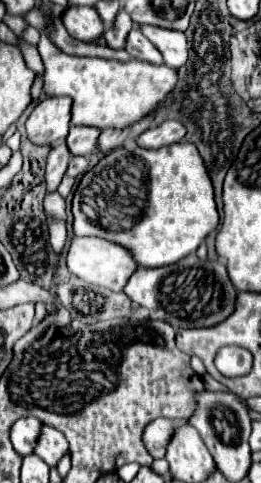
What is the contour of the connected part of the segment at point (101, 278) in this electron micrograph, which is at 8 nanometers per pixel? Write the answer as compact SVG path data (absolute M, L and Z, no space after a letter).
M74 238L70 244L70 250L68 250L70 274L74 274L94 286L108 288L112 292L122 292L128 278L134 274L136 268L138 268L138 262L134 260L134 256L130 254L128 248L124 248L120 244L112 244L104 238Z

